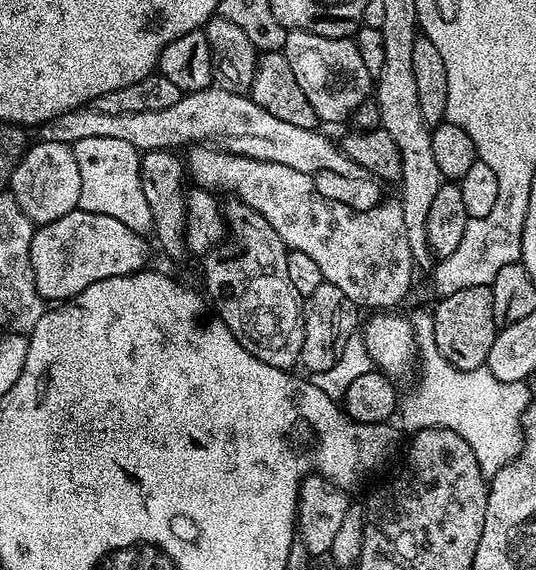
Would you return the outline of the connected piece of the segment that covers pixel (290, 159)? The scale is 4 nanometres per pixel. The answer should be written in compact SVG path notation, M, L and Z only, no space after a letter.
M219 88L194 90L185 93L178 104L170 108L162 108L158 112L98 112L91 105L80 106L76 110L67 110L54 120L44 122L35 127L35 137L42 142L57 142L72 146L80 140L91 137L126 140L139 152L149 150L169 150L176 146L191 147L193 144L211 144L219 149L228 150L232 154L241 154L254 160L266 160L274 164L286 164L286 168L294 168L294 172L308 174L313 180L324 177L336 186L323 187L324 195L330 200L338 200L356 210L371 210L381 205L380 179L366 168L354 164L344 155L343 149L336 146L320 134L319 129L307 130L295 124L286 124L286 120L278 120L278 116L270 116L266 108L262 108L248 94L235 95Z

